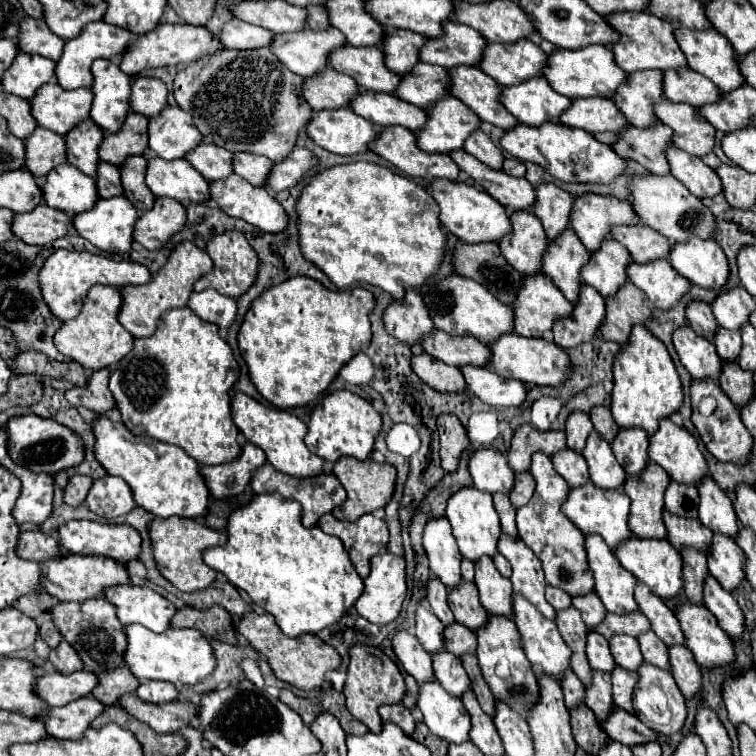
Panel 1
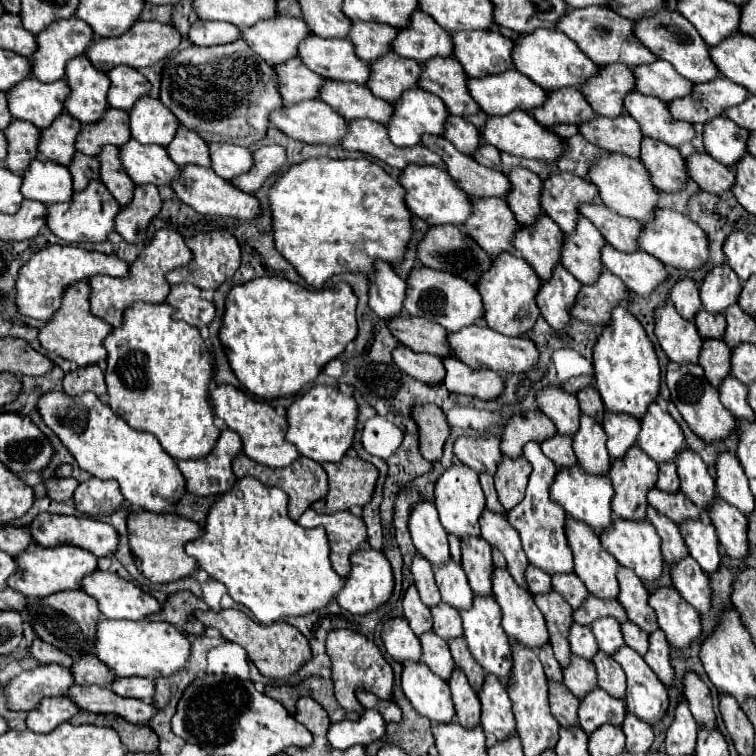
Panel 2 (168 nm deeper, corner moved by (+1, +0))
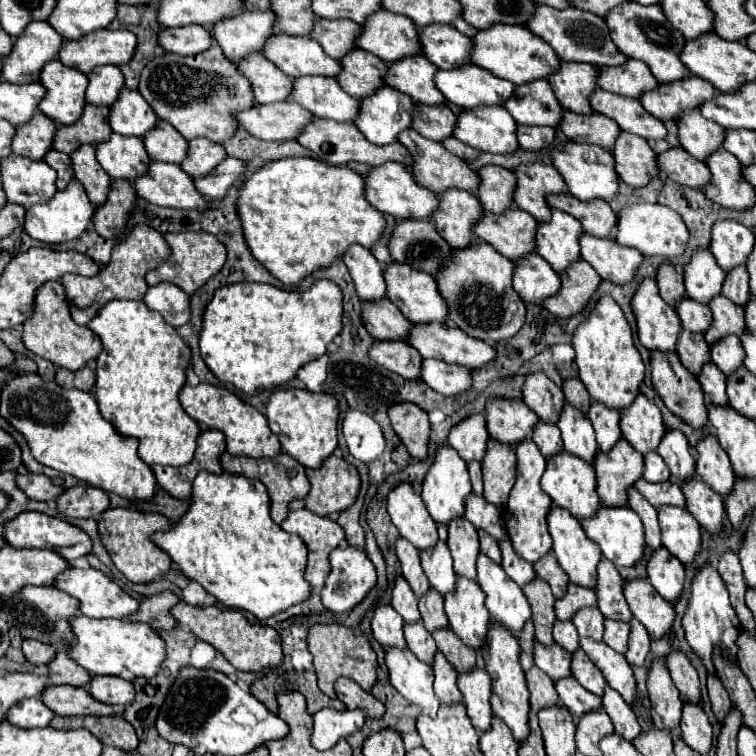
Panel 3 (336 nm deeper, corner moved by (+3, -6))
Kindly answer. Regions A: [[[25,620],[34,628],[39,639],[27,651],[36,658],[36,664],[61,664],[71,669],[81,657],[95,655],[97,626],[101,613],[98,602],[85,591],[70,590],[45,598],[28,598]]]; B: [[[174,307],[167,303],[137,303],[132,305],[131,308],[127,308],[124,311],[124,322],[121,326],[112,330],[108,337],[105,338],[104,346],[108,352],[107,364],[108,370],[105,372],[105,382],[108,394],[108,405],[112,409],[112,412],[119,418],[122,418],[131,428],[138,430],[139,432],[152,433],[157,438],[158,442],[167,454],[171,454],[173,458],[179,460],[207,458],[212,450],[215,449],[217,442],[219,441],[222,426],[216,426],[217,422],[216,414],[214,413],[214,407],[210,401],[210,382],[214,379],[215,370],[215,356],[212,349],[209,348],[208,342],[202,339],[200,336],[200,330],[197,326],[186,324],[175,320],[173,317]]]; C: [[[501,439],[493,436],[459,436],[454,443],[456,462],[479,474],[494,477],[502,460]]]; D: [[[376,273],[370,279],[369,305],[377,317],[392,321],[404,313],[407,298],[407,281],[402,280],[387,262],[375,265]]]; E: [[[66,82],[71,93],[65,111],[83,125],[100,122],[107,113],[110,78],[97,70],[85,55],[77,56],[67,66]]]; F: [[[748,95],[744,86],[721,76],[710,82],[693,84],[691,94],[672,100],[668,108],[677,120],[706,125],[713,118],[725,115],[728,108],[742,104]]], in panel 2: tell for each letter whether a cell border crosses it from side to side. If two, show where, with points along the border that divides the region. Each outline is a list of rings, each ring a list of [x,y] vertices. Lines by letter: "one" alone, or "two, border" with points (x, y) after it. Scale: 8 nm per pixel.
A: two, border (39, 639), (48, 641), (67, 653), (73, 662)
B: one
C: one
D: one
E: one
F: one

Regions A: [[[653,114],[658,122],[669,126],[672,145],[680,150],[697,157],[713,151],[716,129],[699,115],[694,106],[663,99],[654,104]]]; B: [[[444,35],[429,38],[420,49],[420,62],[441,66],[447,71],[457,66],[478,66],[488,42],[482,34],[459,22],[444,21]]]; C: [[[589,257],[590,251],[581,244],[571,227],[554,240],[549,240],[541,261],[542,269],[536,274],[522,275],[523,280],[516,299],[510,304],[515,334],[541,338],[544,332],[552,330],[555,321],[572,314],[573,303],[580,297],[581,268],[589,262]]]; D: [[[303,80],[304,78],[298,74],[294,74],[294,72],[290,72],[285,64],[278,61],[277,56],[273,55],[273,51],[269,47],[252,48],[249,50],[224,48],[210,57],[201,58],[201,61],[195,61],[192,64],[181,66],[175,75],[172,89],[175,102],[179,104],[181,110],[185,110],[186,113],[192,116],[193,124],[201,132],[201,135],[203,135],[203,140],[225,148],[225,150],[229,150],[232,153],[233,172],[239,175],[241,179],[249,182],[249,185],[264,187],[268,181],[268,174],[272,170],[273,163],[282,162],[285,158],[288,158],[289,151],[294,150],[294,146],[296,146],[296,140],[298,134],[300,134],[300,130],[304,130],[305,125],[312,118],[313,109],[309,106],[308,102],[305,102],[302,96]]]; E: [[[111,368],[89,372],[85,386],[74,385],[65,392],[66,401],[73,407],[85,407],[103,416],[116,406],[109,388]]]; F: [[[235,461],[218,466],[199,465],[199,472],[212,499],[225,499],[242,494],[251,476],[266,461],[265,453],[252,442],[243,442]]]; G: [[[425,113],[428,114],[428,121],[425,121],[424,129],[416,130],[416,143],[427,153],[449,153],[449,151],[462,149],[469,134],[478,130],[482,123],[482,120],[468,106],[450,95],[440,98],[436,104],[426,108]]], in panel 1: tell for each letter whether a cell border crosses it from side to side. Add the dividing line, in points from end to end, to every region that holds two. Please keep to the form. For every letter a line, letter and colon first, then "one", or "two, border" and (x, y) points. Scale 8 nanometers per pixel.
A: one
B: one
C: two, border (540, 270), (556, 286), (572, 303)
D: two, border (232, 153), (257, 153), (265, 155), (273, 162)
E: one
F: one
G: one

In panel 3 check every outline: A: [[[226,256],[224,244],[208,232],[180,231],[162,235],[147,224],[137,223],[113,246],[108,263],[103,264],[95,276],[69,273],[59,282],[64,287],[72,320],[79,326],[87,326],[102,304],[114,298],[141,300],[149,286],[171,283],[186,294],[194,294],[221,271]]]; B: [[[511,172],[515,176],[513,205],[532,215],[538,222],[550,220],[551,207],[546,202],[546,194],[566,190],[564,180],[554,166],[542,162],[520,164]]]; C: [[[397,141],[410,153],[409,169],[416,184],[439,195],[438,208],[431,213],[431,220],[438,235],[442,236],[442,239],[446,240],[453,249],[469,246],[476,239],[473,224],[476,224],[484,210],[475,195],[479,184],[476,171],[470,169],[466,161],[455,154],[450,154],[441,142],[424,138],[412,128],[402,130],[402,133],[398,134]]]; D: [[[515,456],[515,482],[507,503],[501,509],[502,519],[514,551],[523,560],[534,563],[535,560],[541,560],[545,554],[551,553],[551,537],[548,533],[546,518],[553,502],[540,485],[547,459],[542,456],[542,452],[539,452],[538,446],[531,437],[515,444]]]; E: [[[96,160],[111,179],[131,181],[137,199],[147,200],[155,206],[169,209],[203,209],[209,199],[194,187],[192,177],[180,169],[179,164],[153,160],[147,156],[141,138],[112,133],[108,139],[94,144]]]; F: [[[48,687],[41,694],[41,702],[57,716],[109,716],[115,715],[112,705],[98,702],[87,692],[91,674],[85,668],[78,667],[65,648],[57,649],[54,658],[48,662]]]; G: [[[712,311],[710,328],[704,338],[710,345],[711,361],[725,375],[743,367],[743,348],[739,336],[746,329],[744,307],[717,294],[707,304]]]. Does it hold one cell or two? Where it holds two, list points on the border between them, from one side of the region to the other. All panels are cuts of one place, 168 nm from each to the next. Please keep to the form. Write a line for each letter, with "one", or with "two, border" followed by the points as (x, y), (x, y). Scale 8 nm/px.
A: two, border (163, 235), (163, 239), (169, 248), (169, 254), (165, 260), (144, 275), (148, 286)
B: one
C: two, border (474, 193), (453, 186), (445, 189), (439, 195)
D: one
E: two, border (150, 158), (145, 172), (131, 181)
F: two, border (49, 685), (69, 684), (82, 686), (86, 689)
G: two, border (738, 336), (726, 334), (708, 344)

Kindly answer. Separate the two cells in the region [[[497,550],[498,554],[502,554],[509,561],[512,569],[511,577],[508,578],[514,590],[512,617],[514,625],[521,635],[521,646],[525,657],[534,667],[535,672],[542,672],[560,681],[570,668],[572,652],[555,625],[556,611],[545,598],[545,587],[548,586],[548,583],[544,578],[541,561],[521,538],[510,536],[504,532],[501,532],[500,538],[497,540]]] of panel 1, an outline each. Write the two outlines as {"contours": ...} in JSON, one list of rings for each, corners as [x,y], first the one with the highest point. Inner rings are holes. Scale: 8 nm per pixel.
{"contours":[[[[501,532],[497,540],[497,550],[498,554],[502,554],[509,561],[512,573],[508,579],[514,592],[527,598],[544,618],[554,621],[556,611],[545,598],[545,587],[548,583],[544,578],[541,561],[535,553],[521,538],[504,532]]],[[[513,592],[512,595],[512,617],[518,633],[521,635],[521,646],[525,657],[534,667],[535,672],[542,672],[560,681],[564,673],[570,668],[571,649],[561,637],[554,621],[543,617],[543,614],[521,594]]]]}

